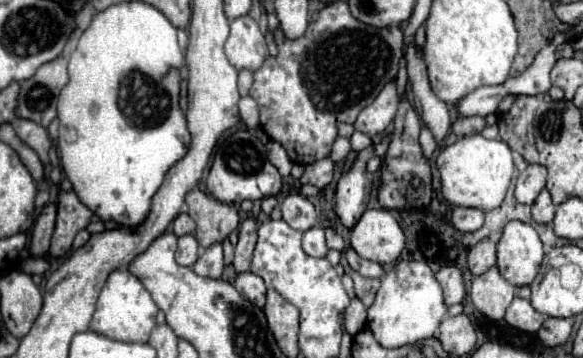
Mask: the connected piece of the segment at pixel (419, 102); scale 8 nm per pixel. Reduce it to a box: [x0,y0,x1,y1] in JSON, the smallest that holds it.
[405,43,451,141]

